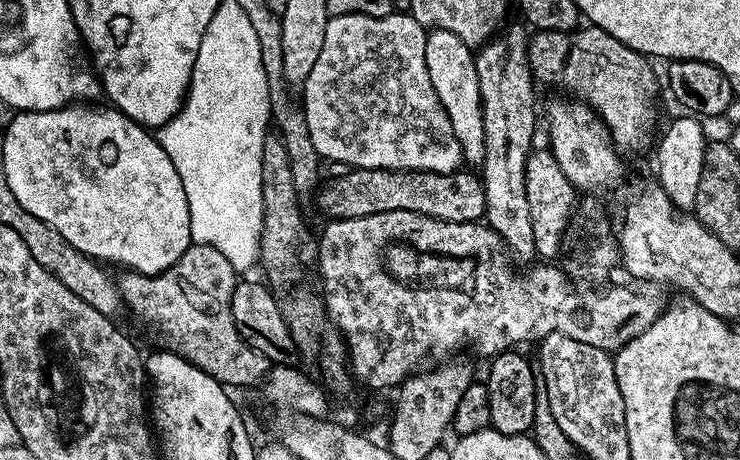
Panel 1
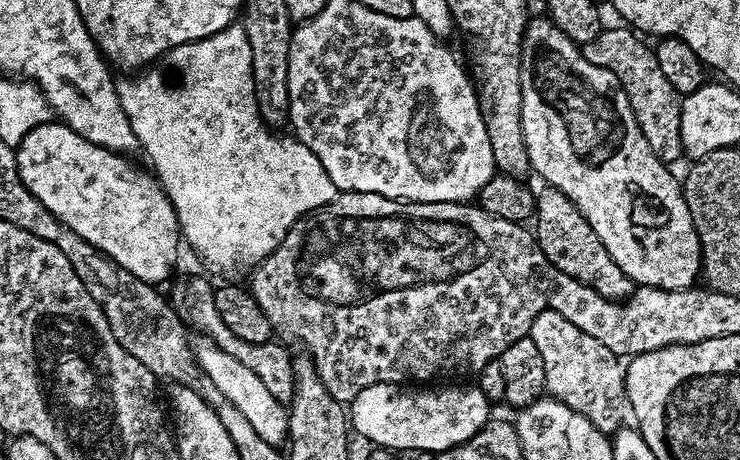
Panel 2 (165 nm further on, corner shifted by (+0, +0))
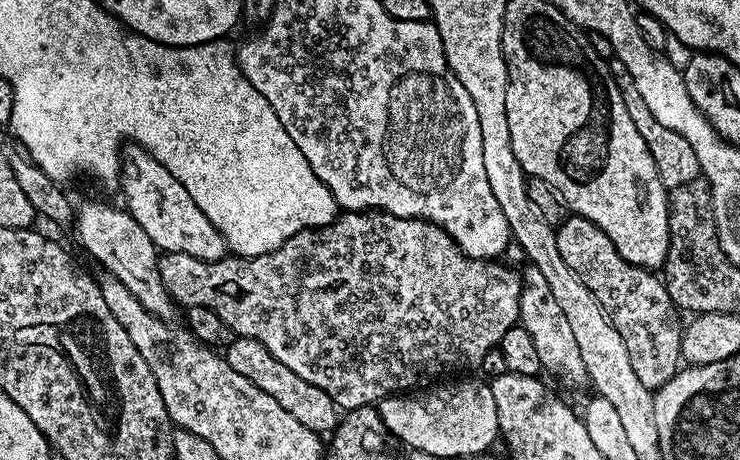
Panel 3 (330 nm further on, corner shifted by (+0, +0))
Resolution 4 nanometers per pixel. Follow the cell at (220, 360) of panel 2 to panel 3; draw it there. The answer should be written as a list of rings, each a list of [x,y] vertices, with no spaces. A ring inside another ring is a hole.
[[[88,202],[82,206],[79,205],[75,215],[74,232],[77,232],[83,248],[92,256],[91,259],[114,272],[118,280],[130,290],[132,296],[138,298],[138,302],[142,303],[146,310],[150,310],[160,320],[171,321],[174,318],[172,316],[176,310],[176,303],[161,281],[158,249],[147,237],[146,230],[134,221],[127,209],[118,206],[116,208],[102,202]]]

